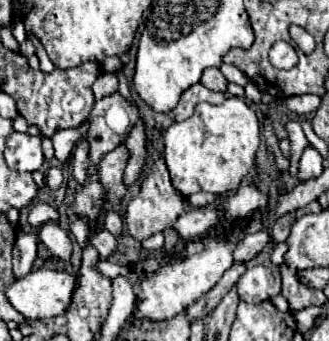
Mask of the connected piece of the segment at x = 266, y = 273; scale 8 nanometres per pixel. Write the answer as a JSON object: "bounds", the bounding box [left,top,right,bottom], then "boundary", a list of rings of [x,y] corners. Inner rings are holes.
{"bounds":[235,265,281,303],"boundary":[[[253,265],[235,283],[237,295],[245,303],[263,303],[281,293],[279,267]]]}

